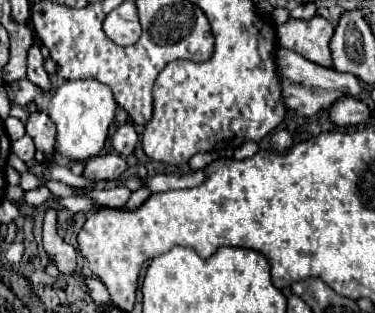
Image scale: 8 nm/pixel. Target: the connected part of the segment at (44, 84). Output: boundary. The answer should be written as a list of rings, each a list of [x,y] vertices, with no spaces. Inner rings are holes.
[[[33,47],[33,51],[29,51],[29,63],[27,63],[27,79],[37,85],[41,91],[49,91],[51,89],[51,79],[43,67],[45,59],[39,51],[39,47]]]

